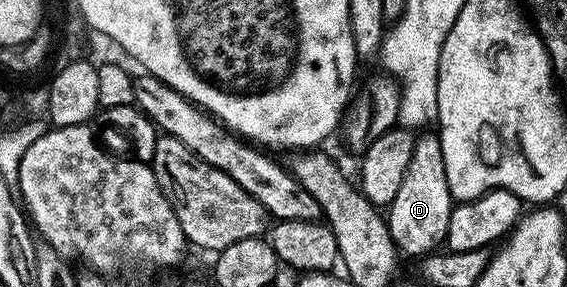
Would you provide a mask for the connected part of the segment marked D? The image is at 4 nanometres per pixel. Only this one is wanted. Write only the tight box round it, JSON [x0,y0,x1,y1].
[386,134,454,257]

